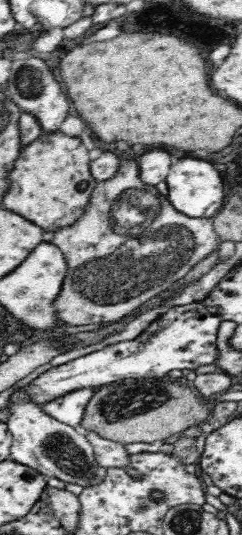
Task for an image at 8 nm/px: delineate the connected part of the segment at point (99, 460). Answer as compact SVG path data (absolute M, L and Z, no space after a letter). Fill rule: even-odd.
M81 423L74 426L74 429L85 435L93 447L93 457L98 467L104 469L115 466L127 466L129 455L123 447L124 444L103 438L98 432L87 430Z

